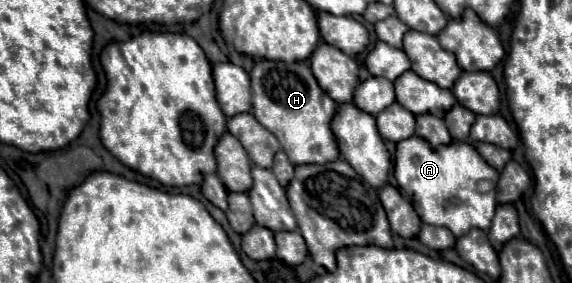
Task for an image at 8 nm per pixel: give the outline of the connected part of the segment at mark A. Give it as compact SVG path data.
M420 135L402 139L396 143L394 177L424 223L448 227L456 237L472 227L490 229L500 173L482 159L472 143L450 141L448 145L432 145Z

